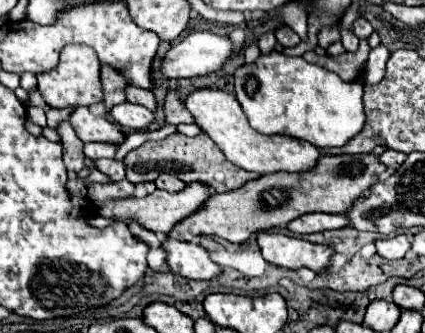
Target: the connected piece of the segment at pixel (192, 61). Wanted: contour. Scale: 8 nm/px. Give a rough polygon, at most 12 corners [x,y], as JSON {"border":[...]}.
{"border":[[196,31],[172,45],[160,63],[168,79],[214,73],[232,41]]}

